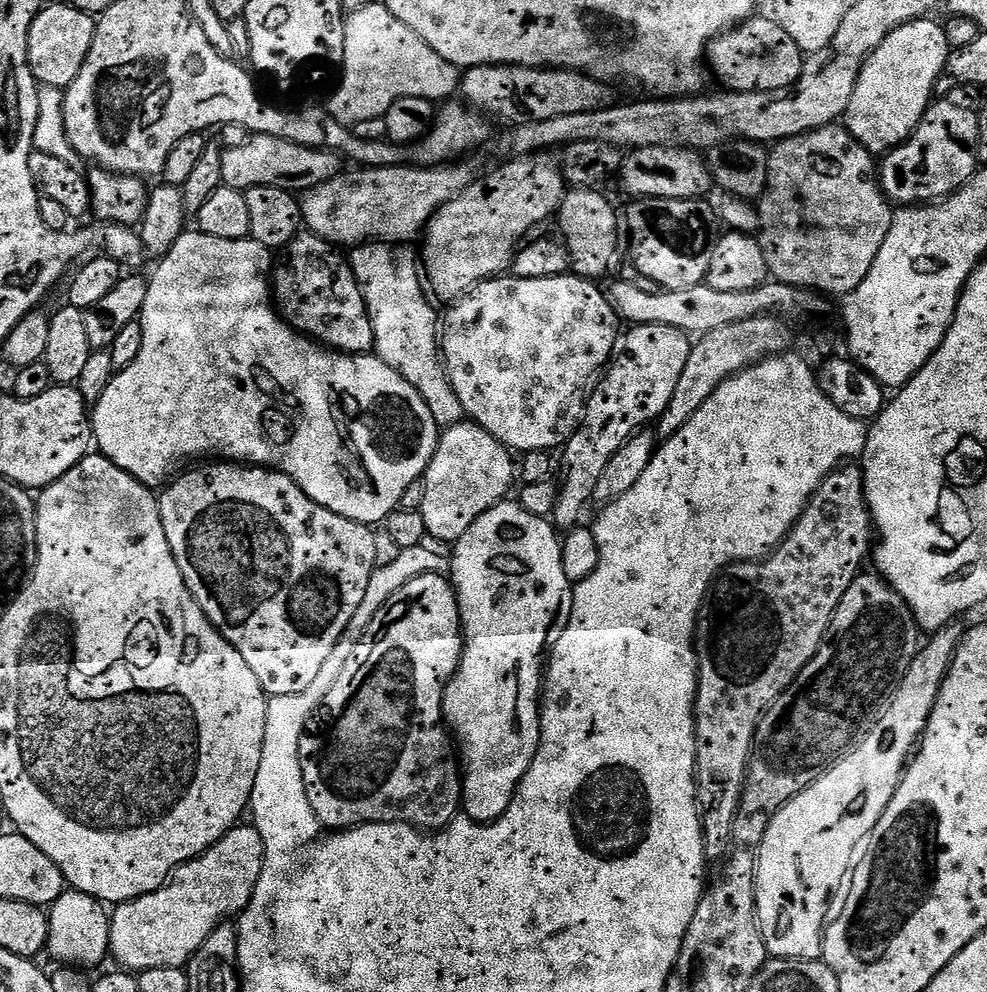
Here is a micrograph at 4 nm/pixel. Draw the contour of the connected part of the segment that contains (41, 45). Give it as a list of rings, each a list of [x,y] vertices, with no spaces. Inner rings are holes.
[[[67,2],[45,3],[28,31],[28,65],[34,74],[37,85],[54,86],[67,90],[78,78],[78,70],[94,46],[97,17],[91,12],[83,12]]]

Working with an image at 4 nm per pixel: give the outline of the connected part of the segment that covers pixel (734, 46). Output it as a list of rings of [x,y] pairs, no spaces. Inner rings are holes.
[[[753,14],[741,22],[741,24],[736,25],[735,28],[729,28],[721,32],[708,45],[706,53],[707,67],[710,69],[711,75],[713,72],[724,83],[721,85],[725,89],[734,92],[769,92],[770,90],[782,90],[783,88],[791,88],[804,73],[806,53],[799,48],[798,42],[771,15],[760,15]]]

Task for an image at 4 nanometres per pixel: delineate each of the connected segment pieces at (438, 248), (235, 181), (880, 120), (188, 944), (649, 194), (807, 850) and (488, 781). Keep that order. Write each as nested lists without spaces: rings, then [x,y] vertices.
[[[529,154],[513,159],[504,172],[492,176],[488,184],[481,188],[472,186],[456,197],[446,206],[436,212],[436,217],[423,233],[424,256],[422,252],[422,272],[426,284],[434,293],[435,299],[455,302],[461,296],[468,295],[472,289],[484,280],[499,278],[511,269],[512,260],[520,251],[522,245],[533,235],[539,224],[555,217],[560,210],[560,204],[566,195],[566,181],[561,165],[551,160],[548,154]]]
[[[255,134],[245,138],[240,146],[224,148],[220,153],[220,162],[224,184],[227,187],[241,190],[247,190],[254,186],[278,186],[279,188],[289,189],[296,194],[303,194],[314,186],[325,184],[327,180],[333,180],[342,172],[342,168],[340,168],[342,157],[338,152],[322,148],[307,148],[306,146],[298,146],[294,142],[286,142],[282,138],[257,136]]]
[[[925,18],[898,26],[894,34],[886,34],[882,46],[864,63],[854,98],[850,98],[846,127],[873,154],[887,154],[911,139],[937,95],[940,78],[948,67],[950,36],[945,25],[943,28],[934,21]]]
[[[237,826],[231,828],[225,836],[214,846],[210,846],[201,856],[195,856],[190,862],[186,862],[182,866],[178,866],[166,878],[166,882],[162,886],[158,886],[158,890],[154,890],[150,894],[140,896],[137,900],[128,900],[124,904],[115,905],[114,911],[111,913],[109,922],[109,946],[108,951],[111,959],[116,959],[121,969],[127,970],[133,974],[139,974],[146,970],[154,970],[155,968],[184,968],[192,956],[202,946],[202,942],[206,942],[206,938],[210,938],[210,934],[214,932],[219,924],[231,921],[233,918],[239,917],[245,906],[250,902],[250,898],[254,894],[254,886],[258,882],[258,878],[262,874],[262,866],[264,865],[264,847],[262,846],[262,834],[258,834],[255,826]]]
[[[638,148],[625,159],[624,188],[632,198],[645,200],[695,200],[713,187],[703,155],[687,148]]]
[[[956,626],[943,628],[935,633],[935,635],[929,639],[932,641],[930,641],[929,644],[927,641],[927,643],[921,647],[920,653],[914,658],[914,662],[910,666],[910,670],[906,670],[906,678],[902,682],[902,686],[894,698],[892,708],[886,710],[882,722],[878,722],[878,726],[874,726],[874,730],[868,735],[866,742],[862,742],[862,746],[858,746],[846,759],[839,760],[829,772],[822,774],[822,778],[818,778],[809,788],[802,790],[802,794],[798,794],[789,804],[782,806],[782,810],[778,810],[778,814],[774,814],[774,818],[769,822],[766,834],[762,838],[760,847],[756,852],[756,917],[760,919],[760,929],[762,930],[764,941],[768,947],[769,957],[778,960],[821,959],[824,950],[824,930],[830,923],[830,917],[835,918],[838,914],[842,914],[842,906],[846,906],[846,898],[848,897],[846,885],[849,883],[850,873],[853,871],[854,861],[858,856],[858,852],[856,854],[855,848],[858,847],[860,843],[863,845],[865,841],[869,839],[874,829],[876,829],[876,824],[882,818],[886,806],[890,806],[890,798],[894,798],[894,794],[900,785],[900,779],[905,774],[906,765],[909,763],[914,749],[919,745],[925,728],[928,727],[928,719],[936,705],[936,699],[940,693],[940,687],[948,674],[948,668],[951,667],[952,660],[956,657],[956,648],[959,647],[961,639],[962,632],[961,630],[959,631],[956,629]]]
[[[501,502],[494,505],[482,518],[462,534],[462,538],[455,541],[453,552],[450,552],[452,561],[451,579],[456,589],[456,601],[460,607],[460,626],[464,637],[464,653],[460,656],[460,668],[455,677],[448,682],[448,688],[444,692],[444,719],[455,743],[458,745],[458,760],[462,765],[462,812],[478,824],[492,824],[510,806],[522,778],[526,778],[526,770],[534,762],[534,754],[538,754],[540,745],[540,701],[542,699],[542,681],[546,671],[546,661],[553,646],[562,638],[562,634],[568,629],[568,623],[572,617],[572,594],[574,586],[566,578],[566,570],[562,570],[562,540],[558,535],[551,519],[530,514],[519,502]]]

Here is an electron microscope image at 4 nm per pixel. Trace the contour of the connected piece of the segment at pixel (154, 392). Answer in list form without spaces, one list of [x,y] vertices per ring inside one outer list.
[[[186,230],[178,238],[178,242],[174,242],[170,251],[159,257],[157,264],[160,265],[150,275],[146,302],[138,317],[142,326],[142,350],[138,350],[138,358],[134,358],[130,366],[119,369],[113,375],[105,393],[90,412],[94,444],[99,455],[114,462],[114,466],[126,470],[126,474],[153,490],[167,485],[185,467],[183,464],[187,460],[200,462],[203,461],[200,460],[203,456],[212,456],[208,458],[215,458],[220,462],[270,468],[273,472],[289,476],[311,500],[318,502],[318,506],[329,508],[334,514],[350,518],[359,524],[383,525],[391,512],[400,508],[400,499],[406,486],[423,477],[440,444],[442,429],[434,422],[434,414],[430,414],[430,406],[426,406],[422,394],[418,394],[418,390],[414,390],[414,386],[410,386],[410,382],[406,382],[400,372],[386,366],[386,362],[382,362],[379,356],[335,351],[287,324],[274,307],[270,283],[274,252],[273,249],[262,246],[262,242],[251,238],[214,238],[199,230]]]

